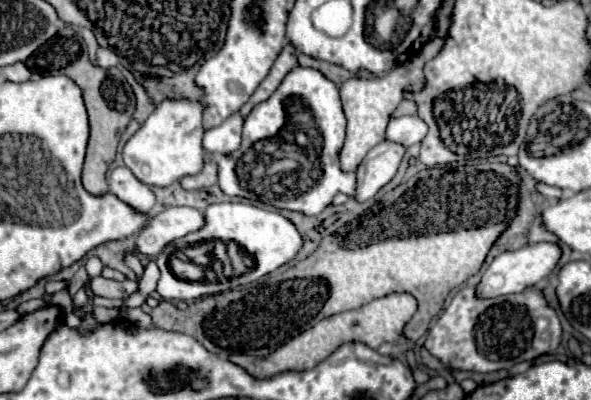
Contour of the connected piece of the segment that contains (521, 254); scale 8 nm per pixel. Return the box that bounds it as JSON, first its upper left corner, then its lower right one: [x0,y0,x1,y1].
[476,242,560,298]

